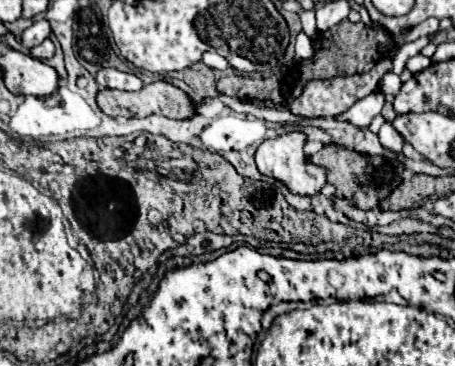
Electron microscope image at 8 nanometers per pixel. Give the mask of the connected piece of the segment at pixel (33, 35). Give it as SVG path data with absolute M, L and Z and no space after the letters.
M40 18L40 20L36 20L30 28L26 28L26 30L22 32L20 44L22 44L24 48L32 48L32 46L42 44L48 36L50 36L50 24L48 24L48 20Z

